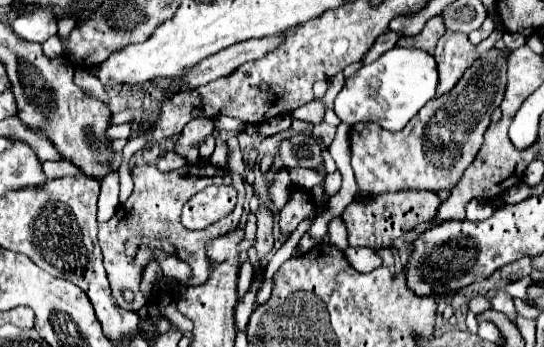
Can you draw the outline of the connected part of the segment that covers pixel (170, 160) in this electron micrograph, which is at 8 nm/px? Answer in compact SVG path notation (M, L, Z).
M169 150L169 152L161 154L161 156L159 156L159 160L157 160L157 168L159 168L161 172L177 170L177 168L181 168L183 164L185 164L185 160L183 160L183 158L179 158L179 154L177 154L177 152L173 152L173 150Z

